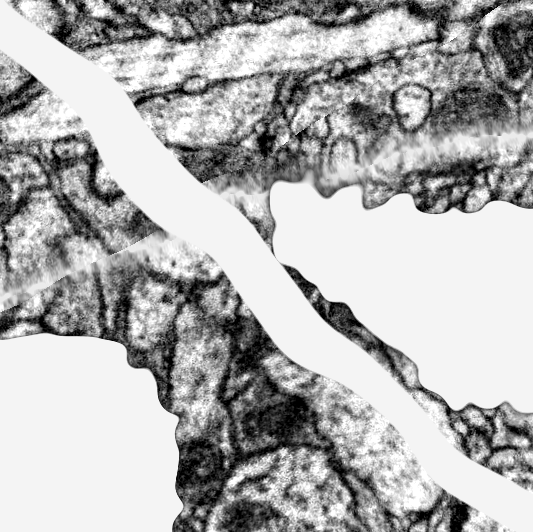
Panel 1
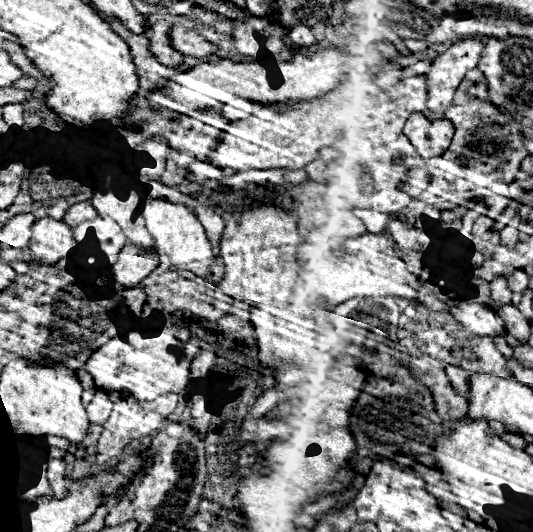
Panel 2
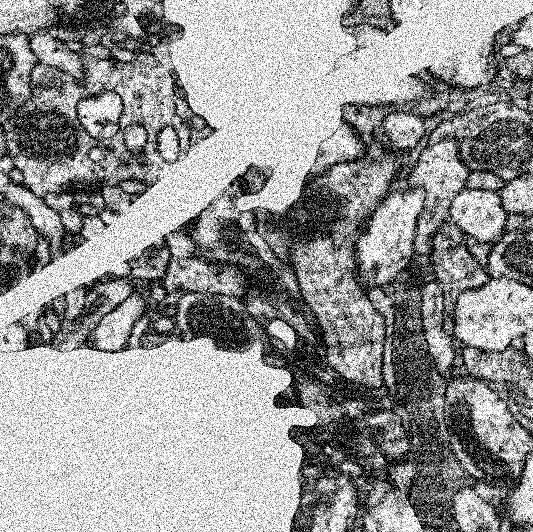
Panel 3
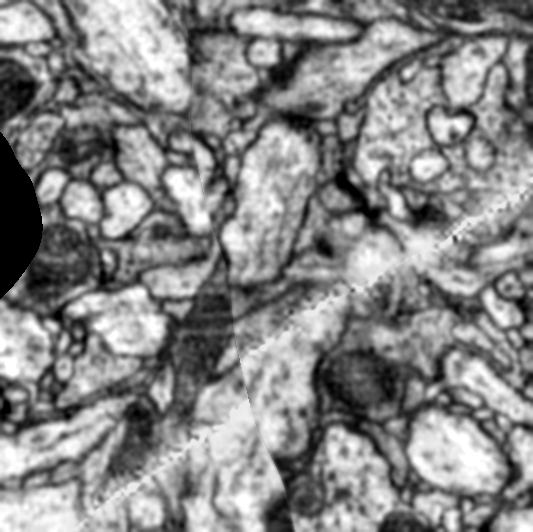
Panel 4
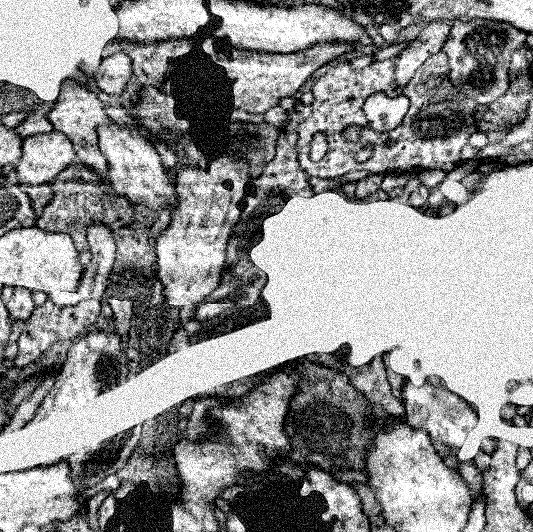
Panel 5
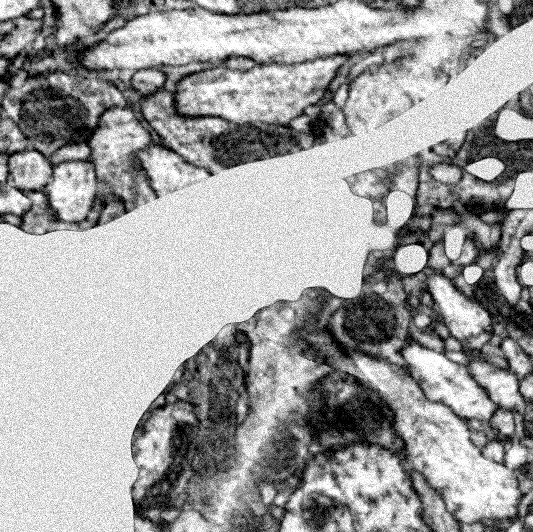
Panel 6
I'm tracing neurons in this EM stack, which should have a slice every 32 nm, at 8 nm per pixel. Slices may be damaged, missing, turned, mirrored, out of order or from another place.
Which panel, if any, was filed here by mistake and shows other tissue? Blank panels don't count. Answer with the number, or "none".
none

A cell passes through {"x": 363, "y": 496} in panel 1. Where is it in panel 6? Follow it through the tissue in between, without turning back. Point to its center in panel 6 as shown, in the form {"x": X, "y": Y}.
{"x": 436, "y": 517}

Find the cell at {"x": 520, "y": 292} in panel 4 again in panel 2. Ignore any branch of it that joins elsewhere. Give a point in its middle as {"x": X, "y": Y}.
{"x": 502, "y": 295}

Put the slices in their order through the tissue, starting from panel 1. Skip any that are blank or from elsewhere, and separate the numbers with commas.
1, 6, 3, 5, 2, 4

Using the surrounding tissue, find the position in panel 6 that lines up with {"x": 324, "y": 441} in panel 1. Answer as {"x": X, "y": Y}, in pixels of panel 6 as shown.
{"x": 395, "y": 442}

